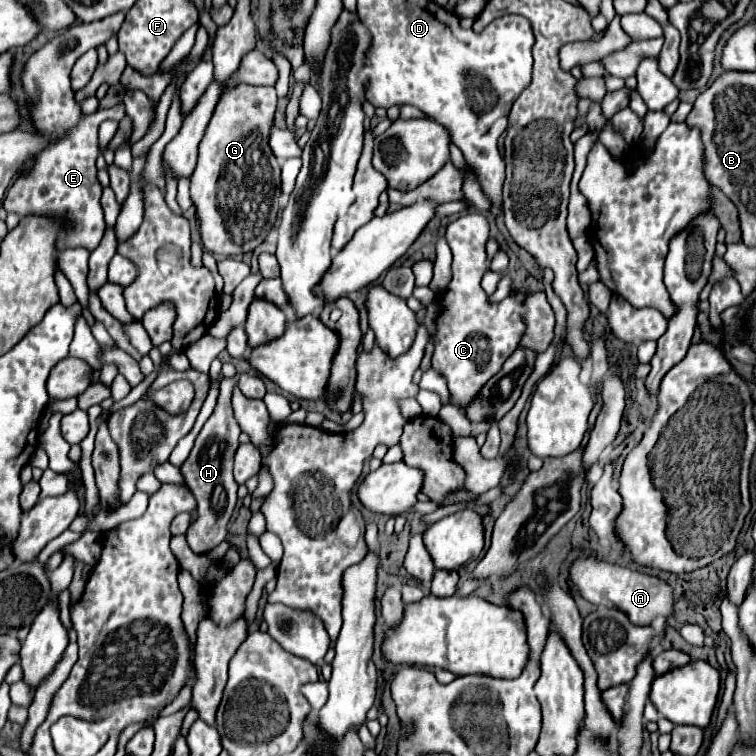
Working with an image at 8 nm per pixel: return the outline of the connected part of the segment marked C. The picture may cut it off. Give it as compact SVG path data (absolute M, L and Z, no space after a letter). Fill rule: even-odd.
M481 213L461 215L447 227L445 237L453 253L453 279L443 295L443 313L437 321L433 369L445 375L453 403L461 407L475 397L487 377L493 377L517 349L523 335L521 307L525 295L507 297L497 305L487 303L487 295L479 283L483 273L489 269L485 255L489 223Z

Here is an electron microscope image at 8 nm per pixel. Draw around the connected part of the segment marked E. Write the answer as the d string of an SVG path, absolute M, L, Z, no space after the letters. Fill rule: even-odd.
M119 11L111 17L105 17L93 23L77 23L71 29L67 29L63 35L49 41L37 53L33 53L25 65L23 85L33 105L33 123L39 133L47 137L59 137L61 133L61 139L35 157L37 165L27 177L17 177L13 181L13 185L5 193L3 207L5 211L15 211L21 217L23 215L55 215L55 217L69 219L71 229L57 241L59 249L87 247L89 251L93 251L105 233L103 209L99 201L103 187L97 179L97 169L95 169L95 159L99 155L97 127L105 119L121 121L125 113L123 113L123 105L115 105L111 109L101 109L85 117L81 113L81 107L73 99L69 73L75 61L85 51L89 51L91 47L95 49L103 45L109 37L119 33L125 21L125 15L127 11Z

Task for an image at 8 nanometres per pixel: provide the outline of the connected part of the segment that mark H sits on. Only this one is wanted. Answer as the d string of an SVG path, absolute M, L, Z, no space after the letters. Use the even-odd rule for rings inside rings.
M235 377L221 381L217 407L213 415L207 419L207 423L203 425L203 431L197 435L191 455L181 465L181 473L193 497L197 499L197 511L199 511L199 519L187 531L187 543L195 555L209 553L225 539L227 523L237 503L237 483L233 479L233 457L235 457L235 449L239 447L241 429L231 409L233 387L235 387Z

